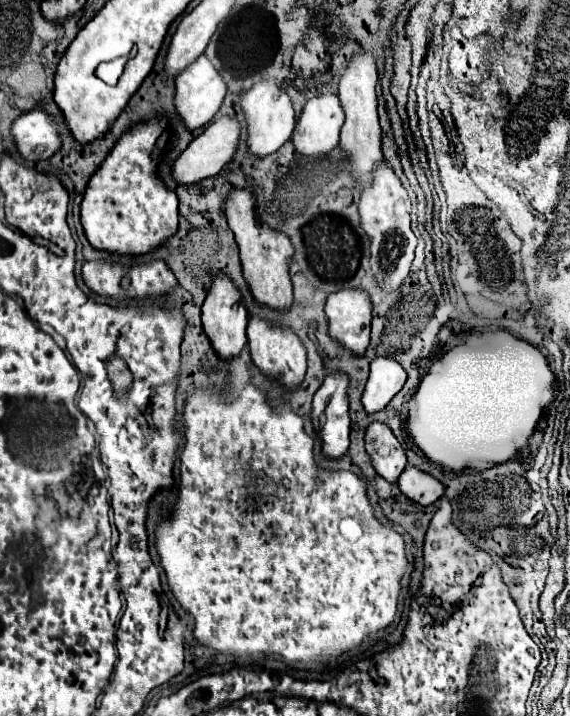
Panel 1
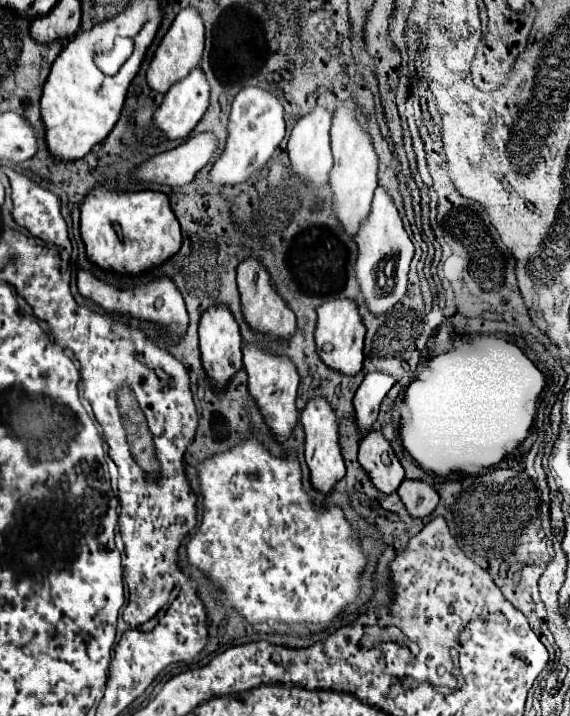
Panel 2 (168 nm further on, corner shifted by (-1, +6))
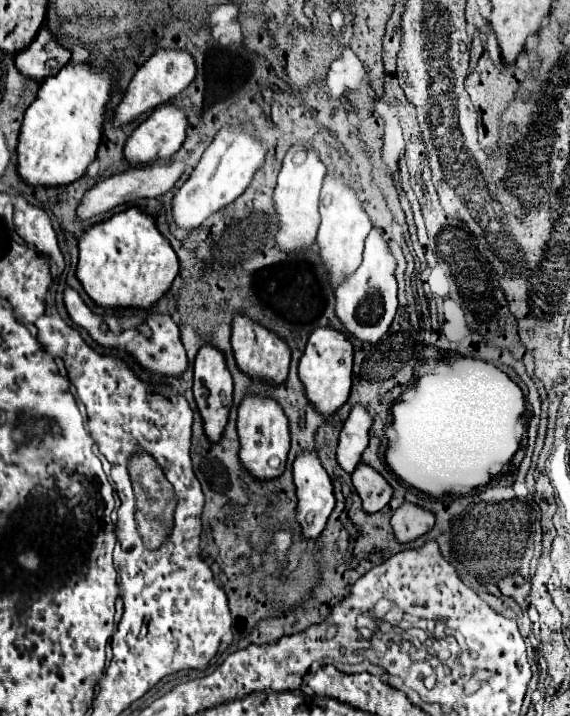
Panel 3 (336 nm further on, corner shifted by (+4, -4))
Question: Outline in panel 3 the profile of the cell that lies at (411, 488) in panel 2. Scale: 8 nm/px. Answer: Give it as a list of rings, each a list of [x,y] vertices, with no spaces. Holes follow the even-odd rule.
[[[404,503],[394,511],[390,523],[394,529],[394,539],[398,543],[410,543],[434,527],[434,515],[418,505]]]

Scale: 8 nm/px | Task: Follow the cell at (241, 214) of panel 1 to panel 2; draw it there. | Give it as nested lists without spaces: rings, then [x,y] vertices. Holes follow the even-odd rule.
[[[247,257],[245,261],[239,263],[237,285],[239,285],[239,293],[241,293],[243,315],[255,331],[269,333],[273,337],[285,337],[285,339],[295,333],[295,313],[291,311],[287,301],[283,301],[279,297],[275,285],[271,285],[271,275],[267,273],[267,267],[259,259]]]

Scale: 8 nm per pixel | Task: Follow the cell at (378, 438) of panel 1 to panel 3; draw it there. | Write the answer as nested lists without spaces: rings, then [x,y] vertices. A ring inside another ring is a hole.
[[[360,463],[352,473],[352,483],[362,499],[364,513],[378,513],[392,497],[392,487],[386,483],[386,479],[366,463]]]

